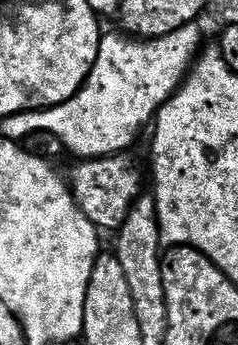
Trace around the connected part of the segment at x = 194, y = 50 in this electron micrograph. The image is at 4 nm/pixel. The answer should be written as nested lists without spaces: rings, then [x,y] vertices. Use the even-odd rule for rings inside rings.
[[[188,23],[167,37],[143,40],[102,34],[97,60],[83,86],[65,103],[32,112],[28,126],[55,133],[66,152],[81,161],[128,152],[137,134],[156,120],[157,111],[185,82],[202,46],[199,28]]]

